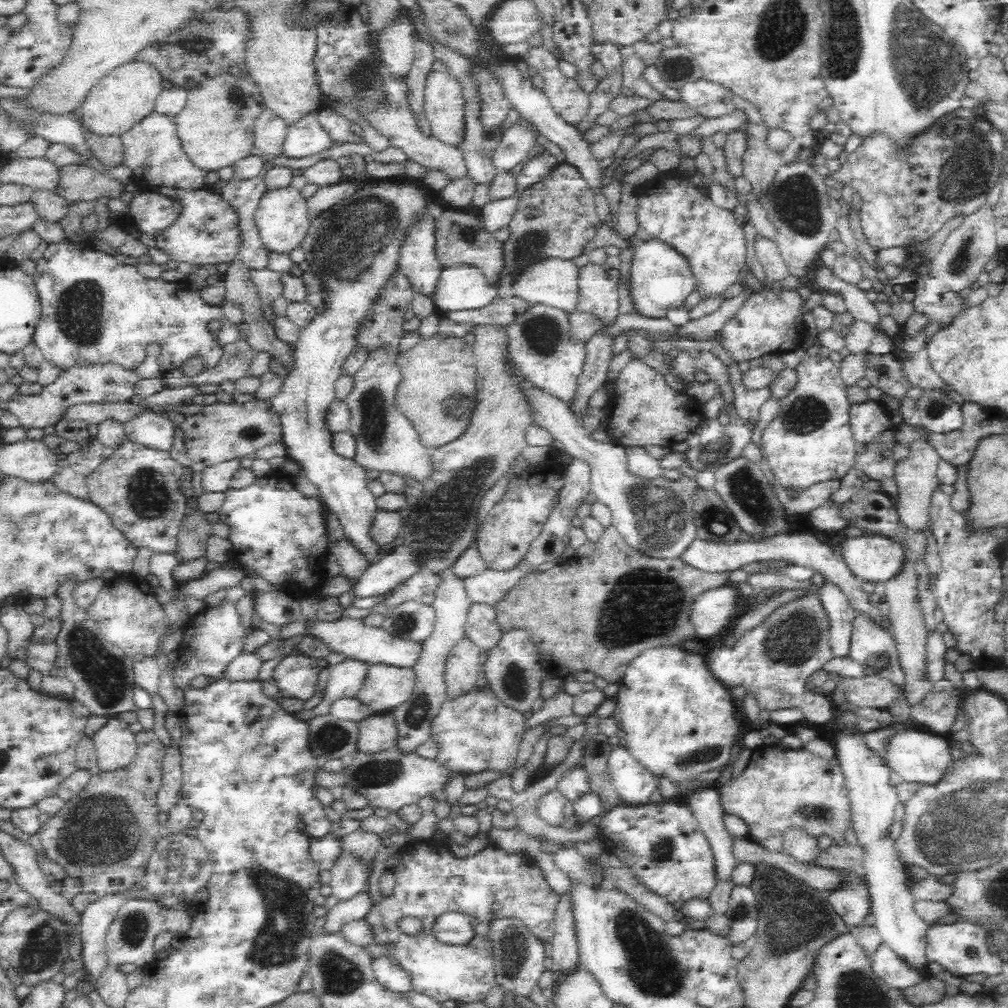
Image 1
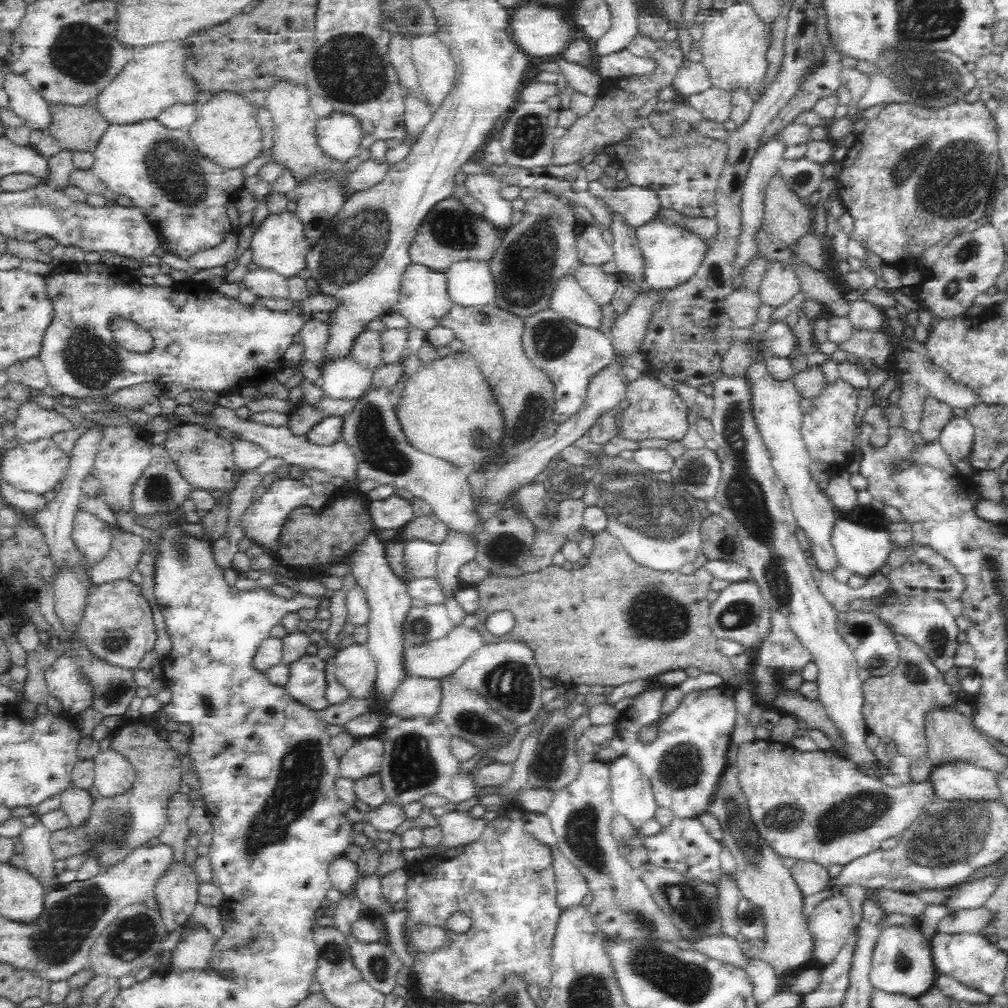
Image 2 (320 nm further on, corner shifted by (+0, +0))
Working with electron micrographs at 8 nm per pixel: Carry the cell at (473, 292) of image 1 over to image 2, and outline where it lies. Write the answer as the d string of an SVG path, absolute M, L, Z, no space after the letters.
M453 262L445 273L447 293L454 304L478 307L494 303L495 280L487 262Z

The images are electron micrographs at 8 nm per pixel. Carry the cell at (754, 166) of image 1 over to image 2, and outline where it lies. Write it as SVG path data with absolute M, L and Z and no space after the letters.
M779 168L764 190L764 206L762 229L784 241L786 246L791 246L806 233L814 232L810 227L814 211L810 211L790 190Z

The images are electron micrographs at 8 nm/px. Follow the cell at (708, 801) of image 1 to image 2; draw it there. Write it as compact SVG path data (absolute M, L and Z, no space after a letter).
M724 873L714 883L718 890L719 915L721 932L730 937L740 939L737 905L741 900L741 891L734 875Z

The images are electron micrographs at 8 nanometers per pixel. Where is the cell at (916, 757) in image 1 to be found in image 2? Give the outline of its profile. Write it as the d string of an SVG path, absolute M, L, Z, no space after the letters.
M964 760L934 765L930 769L927 781L935 797L944 801L996 799L999 793L993 771Z

